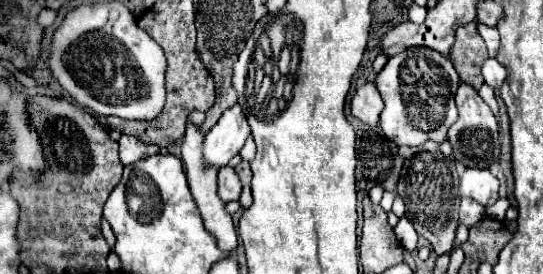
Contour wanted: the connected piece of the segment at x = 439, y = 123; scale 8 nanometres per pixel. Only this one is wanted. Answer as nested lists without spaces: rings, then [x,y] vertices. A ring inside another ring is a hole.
[[[410,47],[408,51],[390,57],[386,67],[378,73],[376,85],[386,105],[380,115],[380,127],[396,145],[418,147],[426,141],[442,143],[452,125],[450,117],[454,117],[454,121],[458,119],[458,109],[454,105],[458,73],[448,57],[428,47]]]

